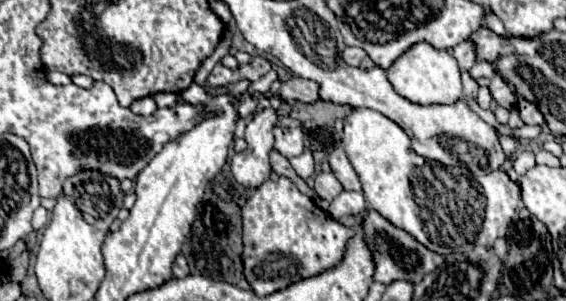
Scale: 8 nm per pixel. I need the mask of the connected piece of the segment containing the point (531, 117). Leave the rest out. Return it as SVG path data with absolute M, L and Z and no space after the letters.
M521 100L519 102L519 116L521 116L521 120L525 122L525 124L529 124L529 126L541 126L545 120L541 118L541 112L531 104L531 102L525 102L525 100Z

